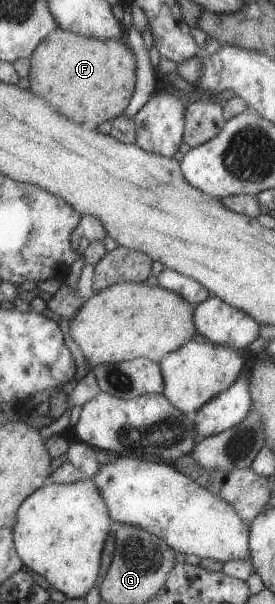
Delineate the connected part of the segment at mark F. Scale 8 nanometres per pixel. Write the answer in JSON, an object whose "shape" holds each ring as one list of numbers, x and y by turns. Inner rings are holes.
{"shape":[[57,28,47,34,29,56,29,90,45,98,59,114,65,114,69,120,81,122,83,126,97,126,105,120,112,120,123,113,134,94,136,63,132,51,124,39,97,40,85,38,68,30]]}

